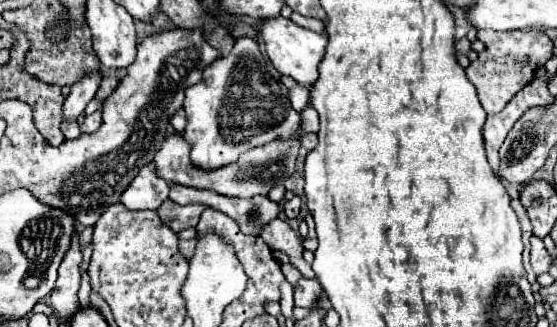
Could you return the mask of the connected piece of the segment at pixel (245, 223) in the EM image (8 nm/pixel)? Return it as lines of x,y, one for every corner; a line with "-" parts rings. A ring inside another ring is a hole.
171,184
169,198
177,204
193,204
193,202
207,204
209,208
231,216
239,224
241,232
249,236
257,236
261,232
261,226
265,226
279,214
279,206
265,196
229,198
229,196
221,196
209,190
197,190
197,188

